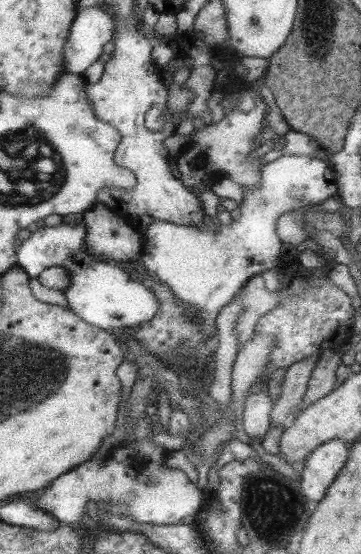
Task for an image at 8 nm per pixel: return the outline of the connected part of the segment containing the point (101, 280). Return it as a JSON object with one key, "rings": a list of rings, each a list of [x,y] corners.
{"rings":[[[64,221],[57,226],[33,227],[29,238],[19,241],[17,246],[17,265],[30,276],[38,278],[41,271],[50,266],[59,265],[71,274],[67,289],[63,290],[69,308],[81,318],[103,330],[115,328],[127,331],[149,322],[159,310],[159,301],[155,293],[141,281],[132,280],[119,263],[99,259],[85,247],[87,229],[83,221],[69,224]]]}

